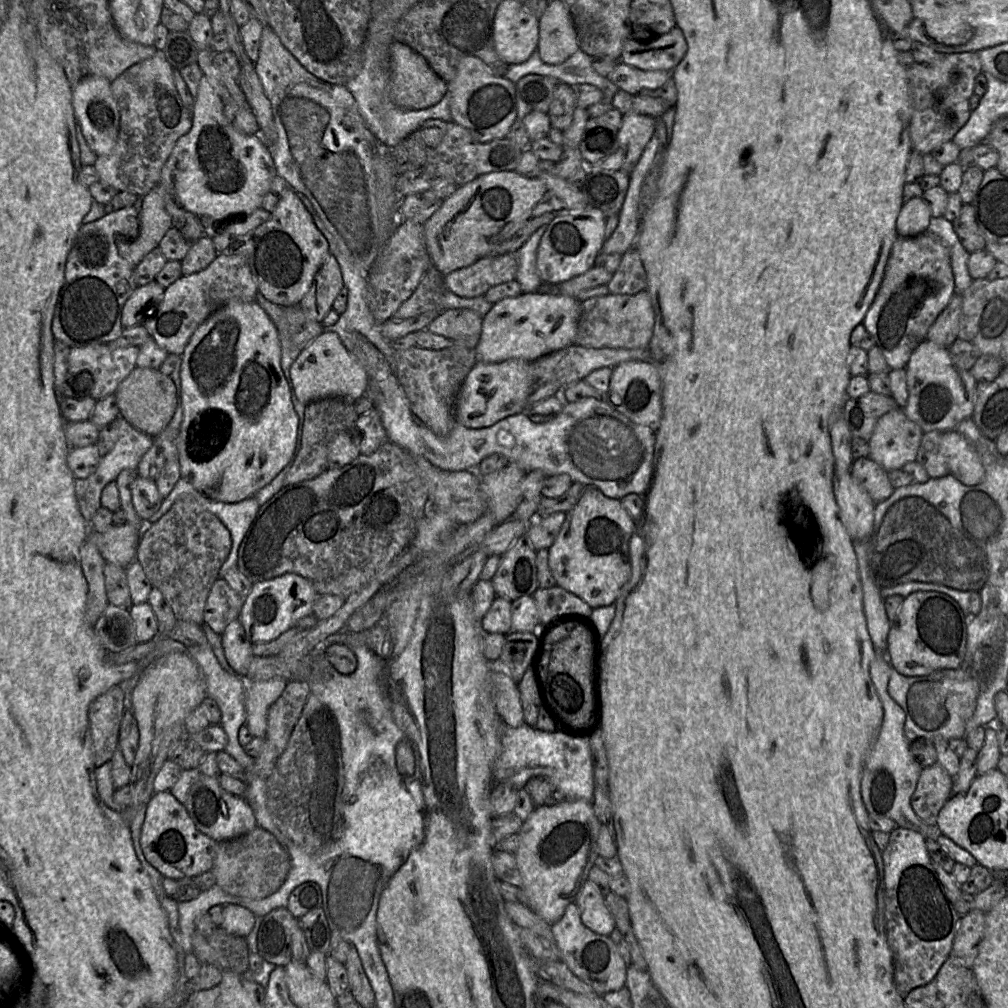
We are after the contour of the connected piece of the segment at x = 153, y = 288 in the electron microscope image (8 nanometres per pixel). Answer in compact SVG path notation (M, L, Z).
M155 281L137 286L123 307L122 326L135 327L154 317L158 311L158 305L163 300L164 291L165 288Z

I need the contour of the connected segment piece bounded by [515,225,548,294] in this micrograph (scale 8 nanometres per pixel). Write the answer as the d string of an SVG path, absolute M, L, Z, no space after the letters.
M547 226L537 229L517 252L518 270L515 281L520 284L523 294L537 292L542 284L537 270L537 252Z

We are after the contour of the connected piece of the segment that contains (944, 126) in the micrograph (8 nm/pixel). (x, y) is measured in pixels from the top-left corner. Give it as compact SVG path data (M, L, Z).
M977 52L944 54L934 64L913 63L907 66L913 113L910 121L910 138L914 151L930 154L936 147L950 141L968 121L970 97L976 77L982 72Z

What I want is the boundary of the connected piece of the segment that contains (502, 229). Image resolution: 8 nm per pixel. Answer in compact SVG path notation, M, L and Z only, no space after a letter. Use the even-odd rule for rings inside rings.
M516 171L484 174L459 187L424 223L424 239L432 265L441 274L447 276L488 256L494 247L512 237L532 218L535 205L546 192L547 187L543 180L538 177L523 176Z

